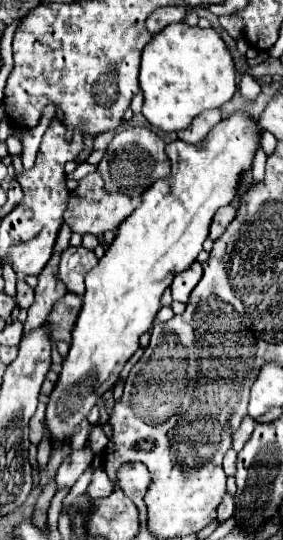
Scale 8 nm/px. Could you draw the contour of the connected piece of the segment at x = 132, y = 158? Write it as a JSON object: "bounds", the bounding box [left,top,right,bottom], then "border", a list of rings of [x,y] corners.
{"bounds":[96,127,170,197],"border":[[[128,127],[120,131],[106,147],[96,171],[104,179],[108,193],[124,193],[128,197],[142,197],[142,193],[160,179],[170,177],[170,159],[164,153],[164,141],[146,127]]]}

